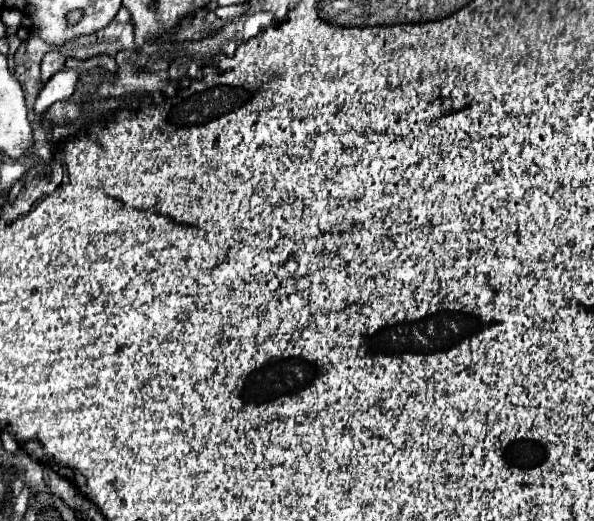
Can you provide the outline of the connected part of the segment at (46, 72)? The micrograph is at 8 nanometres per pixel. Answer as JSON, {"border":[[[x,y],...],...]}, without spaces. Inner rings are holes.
{"border":[[[58,50],[48,52],[48,54],[44,56],[42,64],[40,64],[40,68],[42,68],[42,74],[40,74],[42,84],[46,84],[46,82],[52,78],[52,74],[56,74],[58,70],[62,70],[62,68],[64,68],[64,62],[66,62],[66,56],[60,54]]]}

